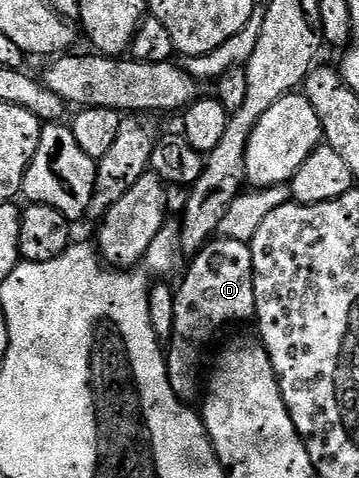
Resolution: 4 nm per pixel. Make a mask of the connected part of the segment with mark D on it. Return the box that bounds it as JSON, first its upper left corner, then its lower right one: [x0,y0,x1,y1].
[165,236,258,402]

